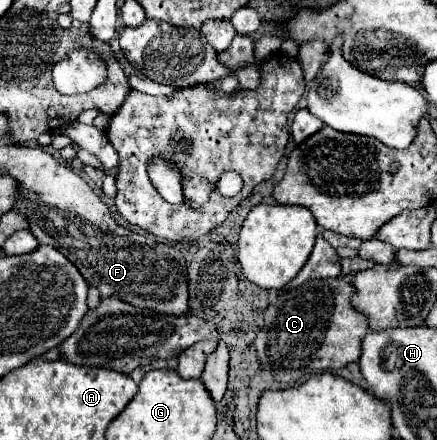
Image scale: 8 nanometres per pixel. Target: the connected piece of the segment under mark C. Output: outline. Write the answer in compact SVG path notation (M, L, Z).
M314 279L300 287L288 291L266 291L266 309L264 323L254 339L254 349L258 355L260 367L266 371L266 379L274 379L278 389L288 389L304 383L312 373L324 369L342 369L360 357L362 337L368 333L368 321L354 307L350 307L352 287L344 279Z

